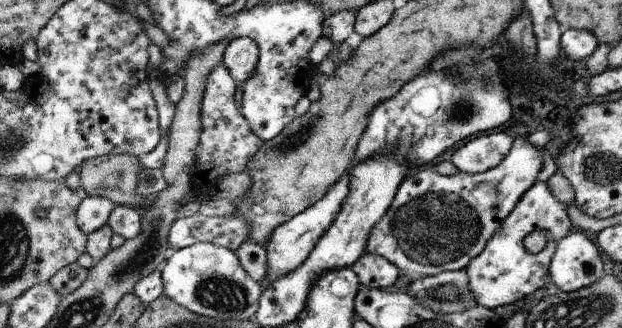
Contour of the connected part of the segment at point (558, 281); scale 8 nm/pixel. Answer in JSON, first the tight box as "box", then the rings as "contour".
{"box":[550,230,605,293],"contour":[[[573,230],[566,238],[557,241],[557,249],[550,265],[550,280],[558,291],[571,293],[605,275],[601,252],[587,238],[586,233]]]}

